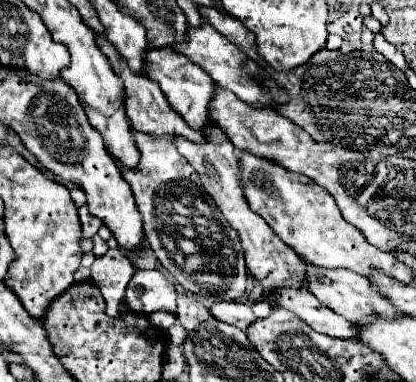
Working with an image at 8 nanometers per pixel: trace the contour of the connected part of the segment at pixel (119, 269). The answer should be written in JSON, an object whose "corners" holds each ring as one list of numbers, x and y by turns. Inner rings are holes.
{"corners":[[119,248,107,250,101,258,95,258,91,266,91,280,99,286,105,302,107,316,117,316,119,304,125,296,125,288,133,276,133,264]]}

